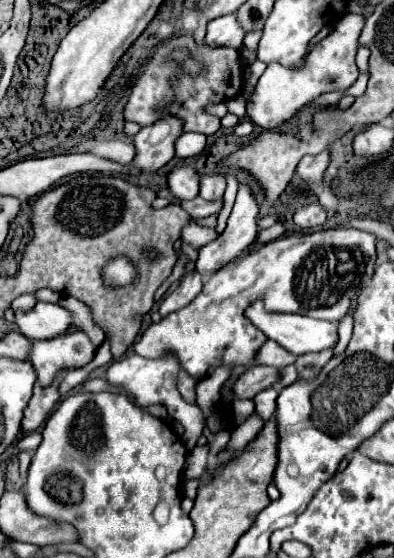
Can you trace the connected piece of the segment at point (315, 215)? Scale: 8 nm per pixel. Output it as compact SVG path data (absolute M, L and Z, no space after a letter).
M312 203L312 205L306 205L302 209L298 209L294 213L294 223L302 229L310 229L310 227L318 227L318 225L324 225L326 221L326 211L322 205L318 203Z

